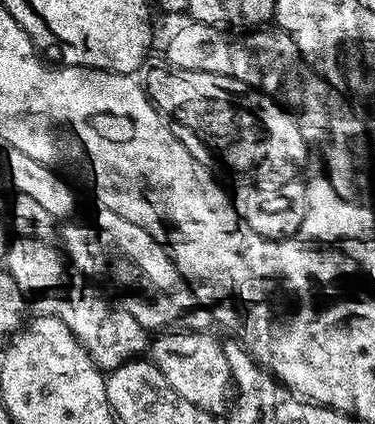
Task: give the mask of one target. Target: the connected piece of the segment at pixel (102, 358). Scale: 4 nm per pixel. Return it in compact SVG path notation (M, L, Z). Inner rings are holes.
M76 286L68 294L68 311L62 317L75 330L77 337L87 347L97 366L105 372L117 370L121 364L135 359L149 349L149 331L130 311L127 305L115 306L108 298L95 294L90 287Z

